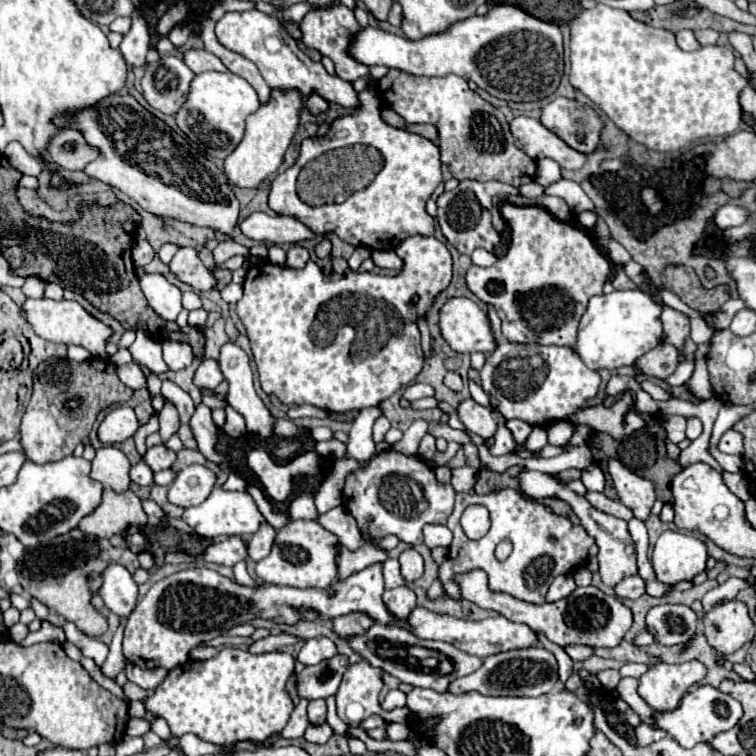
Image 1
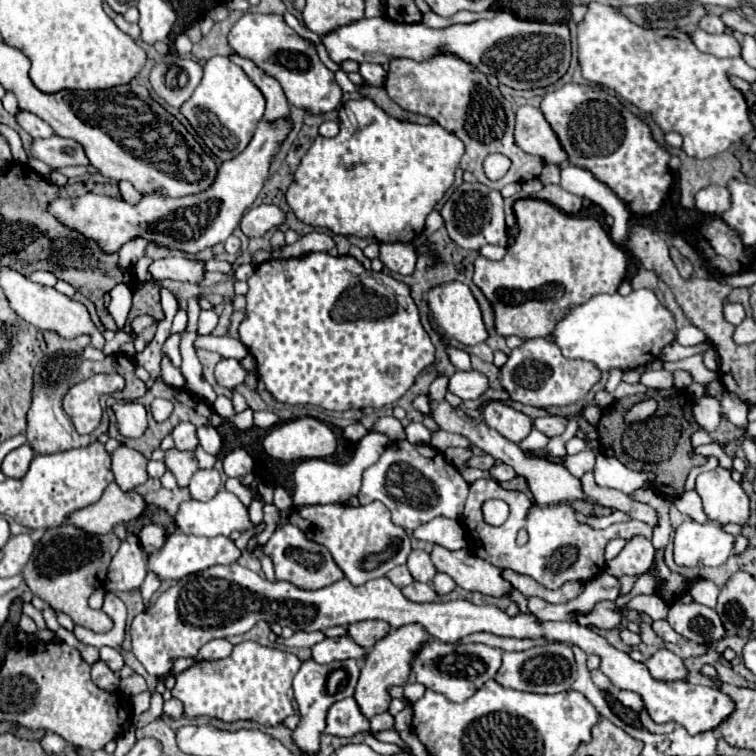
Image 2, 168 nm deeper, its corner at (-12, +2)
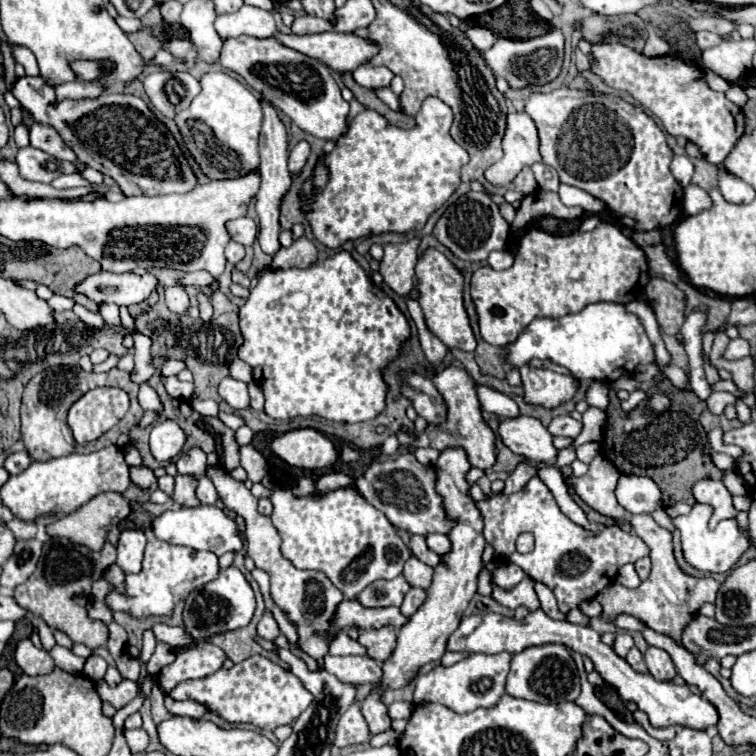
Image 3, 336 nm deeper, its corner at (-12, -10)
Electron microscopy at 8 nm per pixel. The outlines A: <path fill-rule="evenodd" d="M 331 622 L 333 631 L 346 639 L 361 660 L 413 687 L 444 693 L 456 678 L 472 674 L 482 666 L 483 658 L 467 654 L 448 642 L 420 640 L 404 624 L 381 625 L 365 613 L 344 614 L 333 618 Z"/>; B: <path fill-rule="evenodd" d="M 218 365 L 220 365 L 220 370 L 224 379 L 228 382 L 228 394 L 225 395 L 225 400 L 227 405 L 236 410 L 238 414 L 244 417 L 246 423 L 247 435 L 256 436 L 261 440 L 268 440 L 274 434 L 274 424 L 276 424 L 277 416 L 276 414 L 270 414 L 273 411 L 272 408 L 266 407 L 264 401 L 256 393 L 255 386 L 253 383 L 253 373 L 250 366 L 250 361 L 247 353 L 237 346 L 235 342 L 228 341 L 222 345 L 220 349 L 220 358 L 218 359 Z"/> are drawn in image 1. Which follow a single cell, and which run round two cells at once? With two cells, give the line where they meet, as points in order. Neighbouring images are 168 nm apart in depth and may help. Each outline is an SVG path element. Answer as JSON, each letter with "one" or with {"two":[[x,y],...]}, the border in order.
{"A":{"two":[[374,623],[362,633],[353,633],[344,638]]},"B":"one"}

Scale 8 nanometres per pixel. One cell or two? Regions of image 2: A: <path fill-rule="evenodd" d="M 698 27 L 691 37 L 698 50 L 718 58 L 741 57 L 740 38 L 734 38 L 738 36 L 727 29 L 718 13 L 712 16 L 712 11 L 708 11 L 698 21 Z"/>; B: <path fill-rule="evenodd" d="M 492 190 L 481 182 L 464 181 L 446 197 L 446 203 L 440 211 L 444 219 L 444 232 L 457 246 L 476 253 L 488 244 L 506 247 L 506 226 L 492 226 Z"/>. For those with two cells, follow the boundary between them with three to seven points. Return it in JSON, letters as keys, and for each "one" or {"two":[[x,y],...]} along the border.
{"A":{"two":[[699,28],[714,34],[727,30]]},"B":"one"}

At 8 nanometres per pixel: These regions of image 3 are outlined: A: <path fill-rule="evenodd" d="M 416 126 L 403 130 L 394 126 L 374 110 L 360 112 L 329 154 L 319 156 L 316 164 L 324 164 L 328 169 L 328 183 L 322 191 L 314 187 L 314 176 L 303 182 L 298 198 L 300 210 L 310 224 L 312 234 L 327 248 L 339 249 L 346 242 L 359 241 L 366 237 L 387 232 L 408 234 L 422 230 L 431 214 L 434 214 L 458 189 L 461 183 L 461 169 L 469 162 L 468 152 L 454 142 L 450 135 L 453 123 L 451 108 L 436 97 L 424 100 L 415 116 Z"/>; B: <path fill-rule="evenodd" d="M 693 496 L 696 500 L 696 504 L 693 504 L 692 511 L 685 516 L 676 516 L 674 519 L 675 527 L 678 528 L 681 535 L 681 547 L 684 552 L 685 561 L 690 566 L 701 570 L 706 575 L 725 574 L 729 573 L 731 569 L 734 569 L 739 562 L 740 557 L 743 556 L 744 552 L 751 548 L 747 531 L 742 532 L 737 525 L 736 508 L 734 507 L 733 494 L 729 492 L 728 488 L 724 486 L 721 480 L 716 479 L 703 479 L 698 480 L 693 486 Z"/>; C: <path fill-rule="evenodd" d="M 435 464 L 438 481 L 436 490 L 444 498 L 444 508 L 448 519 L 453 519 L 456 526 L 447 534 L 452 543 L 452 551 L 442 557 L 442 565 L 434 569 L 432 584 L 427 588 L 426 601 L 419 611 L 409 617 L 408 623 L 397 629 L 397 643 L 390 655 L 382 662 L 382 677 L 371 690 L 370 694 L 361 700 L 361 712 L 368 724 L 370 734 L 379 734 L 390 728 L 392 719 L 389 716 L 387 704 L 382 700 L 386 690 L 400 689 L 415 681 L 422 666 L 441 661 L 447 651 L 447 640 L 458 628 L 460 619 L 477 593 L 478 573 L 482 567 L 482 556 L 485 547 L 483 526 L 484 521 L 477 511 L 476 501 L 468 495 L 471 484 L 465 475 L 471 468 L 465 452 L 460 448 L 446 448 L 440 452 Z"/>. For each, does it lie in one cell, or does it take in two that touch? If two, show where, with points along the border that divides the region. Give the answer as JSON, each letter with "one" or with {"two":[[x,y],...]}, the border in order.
{"A":"one","B":{"two":[[697,503],[706,503],[712,509],[708,522],[712,528],[722,519],[734,519]]},"C":"one"}

